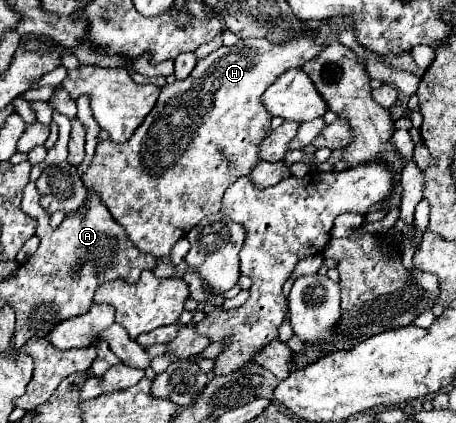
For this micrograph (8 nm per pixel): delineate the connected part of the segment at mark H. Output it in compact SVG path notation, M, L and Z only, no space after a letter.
M321 28L313 40L299 38L285 44L271 44L265 38L249 38L239 40L235 46L221 46L207 58L201 58L185 80L177 80L175 84L161 88L157 104L125 144L117 144L113 140L97 144L93 162L81 176L83 184L99 194L101 202L107 206L115 222L125 228L127 238L137 246L137 250L157 258L157 266L151 270L157 278L175 278L187 272L197 272L189 268L187 262L177 266L171 264L169 252L173 244L187 236L201 218L219 212L223 192L235 180L247 176L251 166L259 162L259 142L271 132L271 114L261 102L263 92L283 72L301 68L309 58L319 54L319 50L327 46L327 40L337 40L337 32L333 28Z

